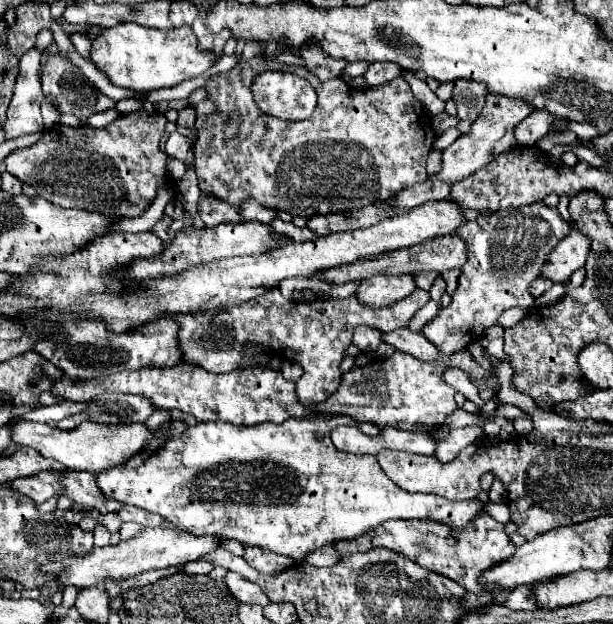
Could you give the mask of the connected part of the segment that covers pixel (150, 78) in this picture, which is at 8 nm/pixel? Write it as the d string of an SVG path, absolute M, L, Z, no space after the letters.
M122 23L116 27L102 27L102 31L92 39L90 61L108 75L108 81L116 87L126 87L132 91L152 91L162 87L174 87L184 79L198 77L208 67L214 65L214 55L200 51L196 47L194 31L184 25L170 31L142 27L138 23Z

